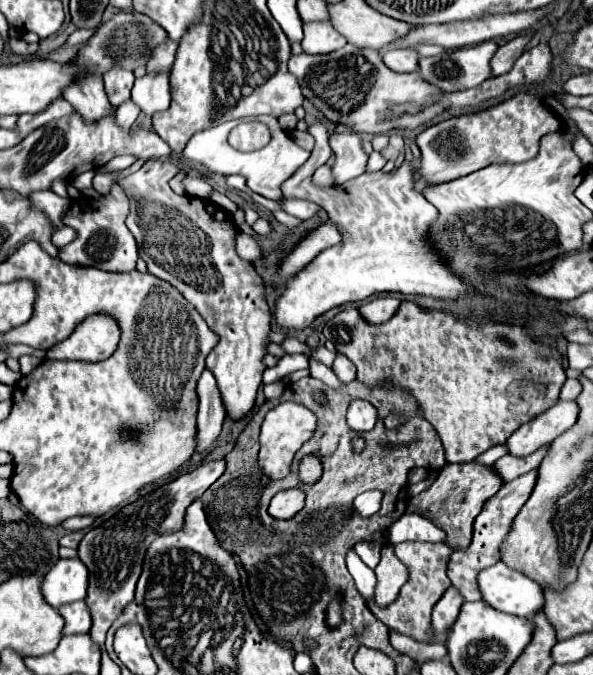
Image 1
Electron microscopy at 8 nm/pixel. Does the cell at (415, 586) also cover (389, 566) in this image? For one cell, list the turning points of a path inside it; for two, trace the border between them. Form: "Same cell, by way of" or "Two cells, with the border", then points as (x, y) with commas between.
Two cells, with the border (374, 599), (379, 606), (389, 606), (391, 602), (398, 598), (401, 586), (409, 579), (409, 567), (397, 558), (394, 545)

